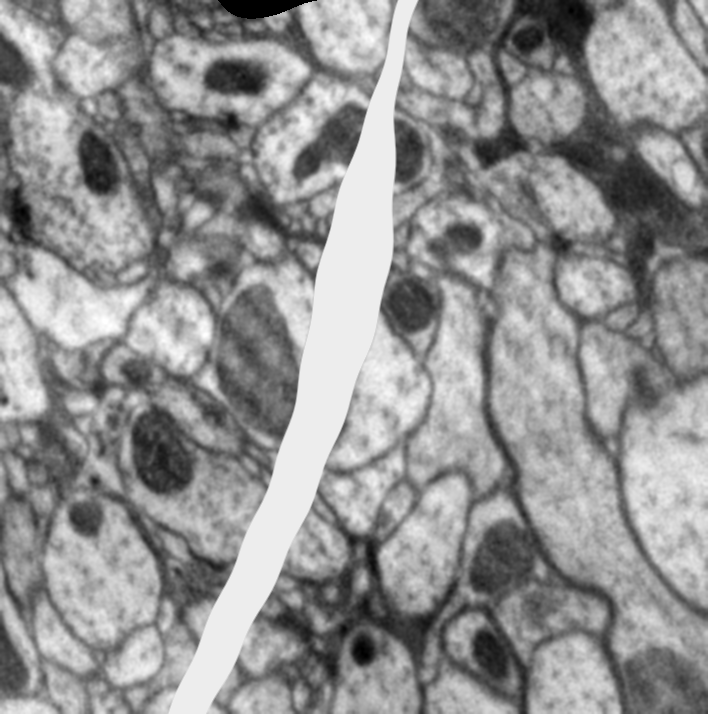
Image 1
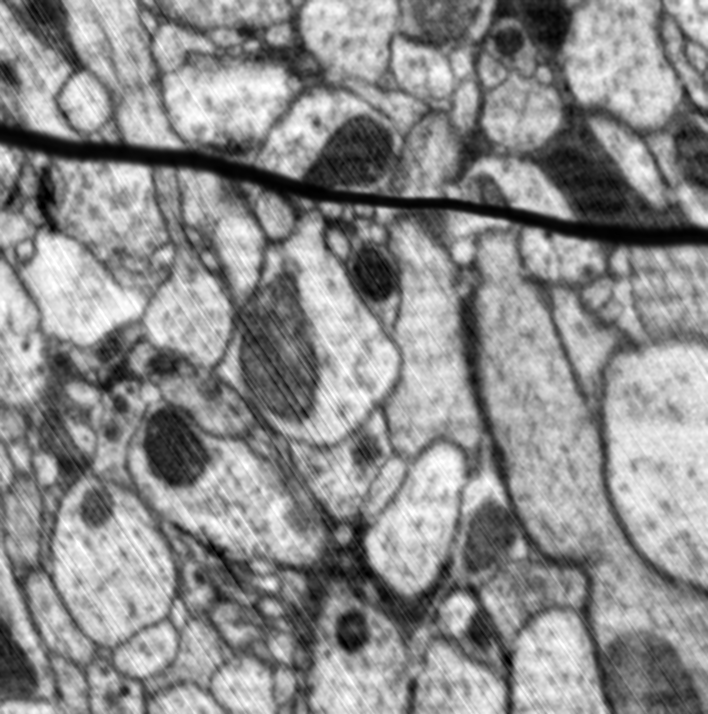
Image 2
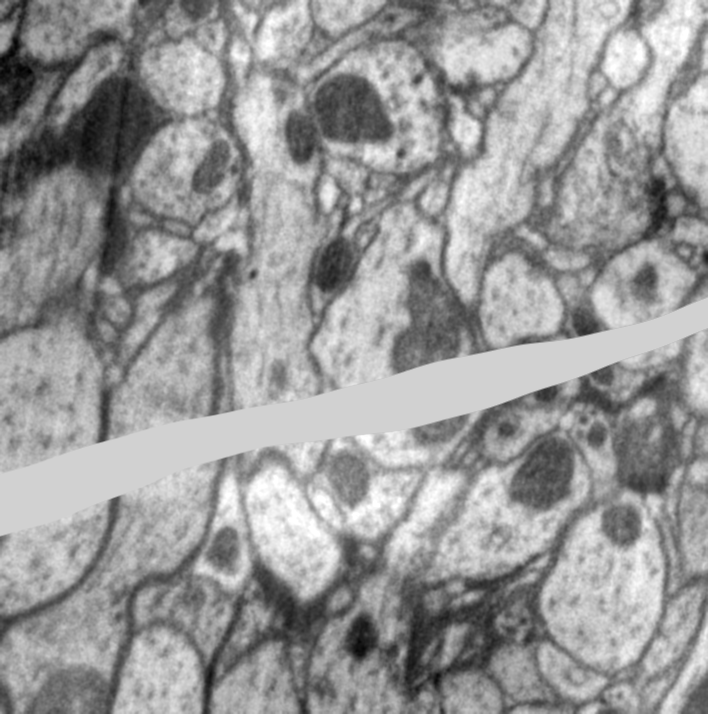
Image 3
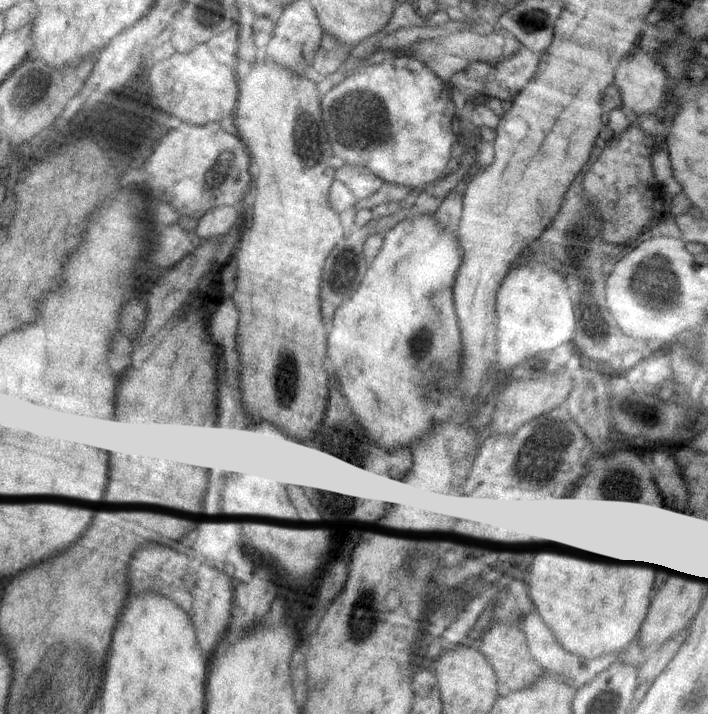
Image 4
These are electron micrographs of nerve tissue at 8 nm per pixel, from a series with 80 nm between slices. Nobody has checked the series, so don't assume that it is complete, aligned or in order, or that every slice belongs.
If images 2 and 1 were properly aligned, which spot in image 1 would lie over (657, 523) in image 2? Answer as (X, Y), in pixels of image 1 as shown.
(673, 542)

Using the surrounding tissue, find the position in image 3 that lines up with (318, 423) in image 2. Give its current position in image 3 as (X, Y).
(397, 459)

